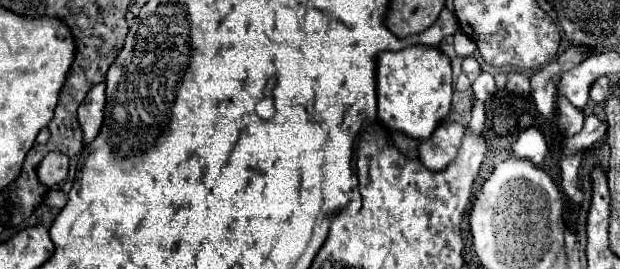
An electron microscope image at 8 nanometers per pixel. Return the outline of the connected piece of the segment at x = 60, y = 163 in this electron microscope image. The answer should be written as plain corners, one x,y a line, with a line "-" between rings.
49,152
39,168
37,168
37,176
39,180
43,180
43,184
47,186
55,186
57,182
61,182
69,172
69,158
61,152

